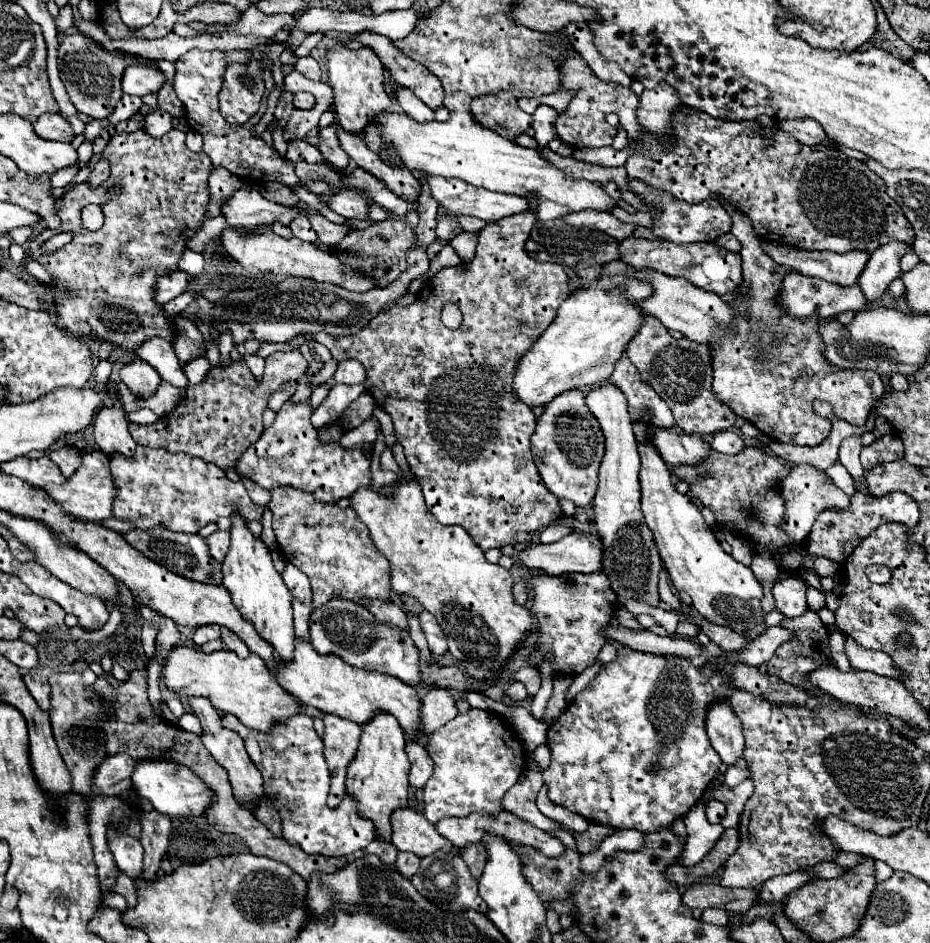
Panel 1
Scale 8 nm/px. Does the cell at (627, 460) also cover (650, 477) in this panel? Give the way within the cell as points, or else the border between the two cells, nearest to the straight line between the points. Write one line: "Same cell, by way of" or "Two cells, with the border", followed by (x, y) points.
Two cells, with the border (634, 423), (633, 430), (637, 437), (641, 457), (641, 510), (643, 511), (647, 526), (649, 526), (653, 533), (656, 547), (661, 556)

